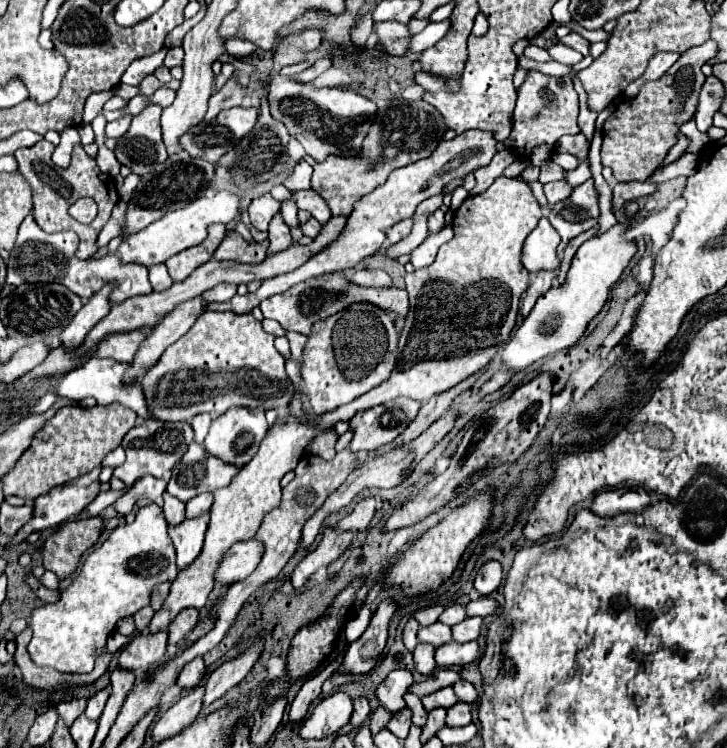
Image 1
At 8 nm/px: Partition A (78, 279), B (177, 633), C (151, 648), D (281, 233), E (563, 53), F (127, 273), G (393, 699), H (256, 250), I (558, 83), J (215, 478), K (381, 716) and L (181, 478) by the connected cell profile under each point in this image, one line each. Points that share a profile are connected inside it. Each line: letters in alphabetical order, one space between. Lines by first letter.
A F
B
C
D
E
G
H
I
J L
K

